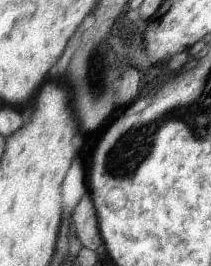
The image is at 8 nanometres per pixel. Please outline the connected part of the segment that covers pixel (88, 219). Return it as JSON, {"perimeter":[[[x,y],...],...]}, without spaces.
{"perimeter":[[[86,191],[81,197],[79,204],[75,206],[71,221],[77,238],[81,240],[83,247],[93,249],[98,248],[102,241],[102,236],[99,232],[99,222],[97,222],[97,212],[89,192]]]}

